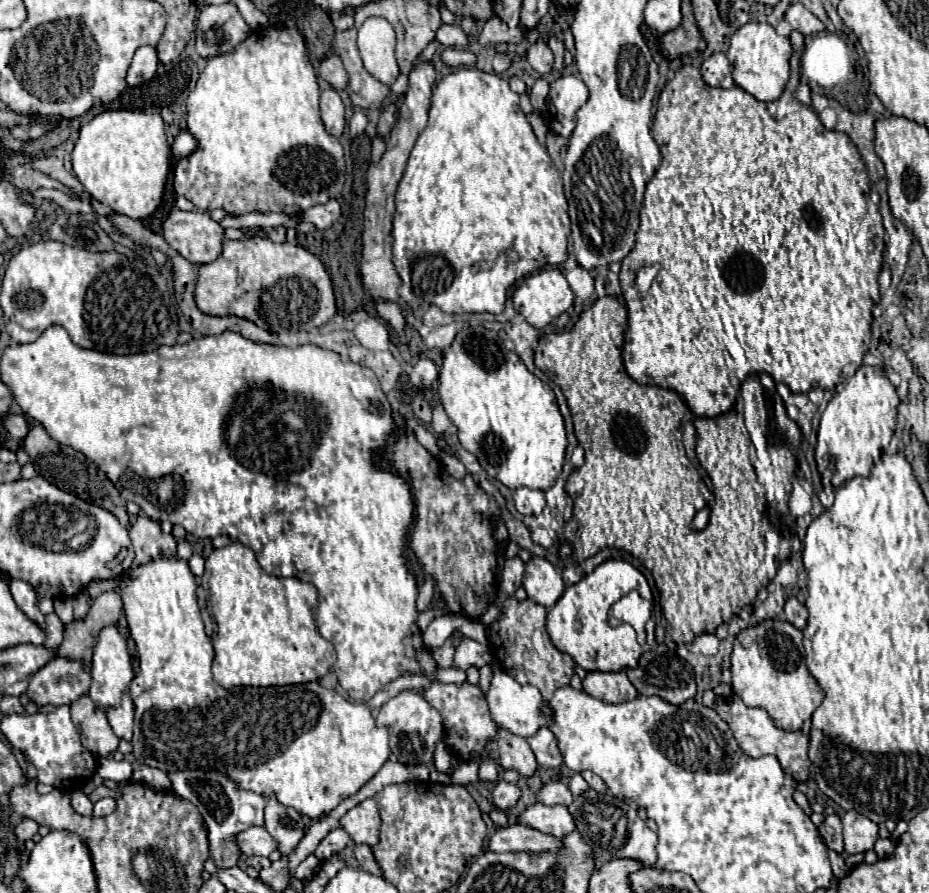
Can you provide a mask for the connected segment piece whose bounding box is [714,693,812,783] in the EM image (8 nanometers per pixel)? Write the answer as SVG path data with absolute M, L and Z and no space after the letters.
M732 693L730 697L716 697L714 711L728 723L728 727L732 729L740 749L748 757L774 755L774 757L778 757L784 773L788 773L794 781L798 781L798 783L808 781L810 765L812 765L810 759L808 759L808 739L810 739L808 735L804 735L802 731L782 731L782 729L778 729L764 709L746 707L736 693Z

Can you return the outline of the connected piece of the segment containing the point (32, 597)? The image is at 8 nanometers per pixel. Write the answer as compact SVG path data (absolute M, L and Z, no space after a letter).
M12 579L10 581L10 591L12 591L12 597L16 601L16 605L34 621L38 623L40 627L44 627L44 615L40 613L38 609L38 597L32 589L32 585L28 581L22 581L22 579Z

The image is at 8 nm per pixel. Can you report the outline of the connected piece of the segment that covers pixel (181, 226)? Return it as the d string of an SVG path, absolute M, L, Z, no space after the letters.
M172 209L162 223L162 235L166 243L192 265L216 261L224 241L224 229L212 221L206 211L186 213Z

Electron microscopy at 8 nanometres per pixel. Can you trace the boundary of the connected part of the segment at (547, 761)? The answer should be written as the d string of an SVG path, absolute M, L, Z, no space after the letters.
M540 729L532 739L528 739L528 743L530 743L540 767L546 767L546 769L560 769L562 767L562 763L564 763L562 753L556 745L554 735L548 729Z

